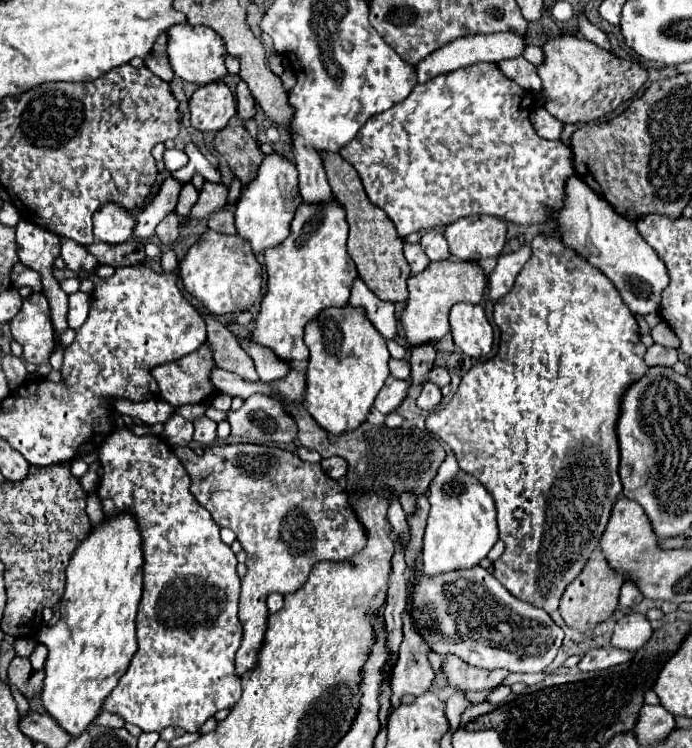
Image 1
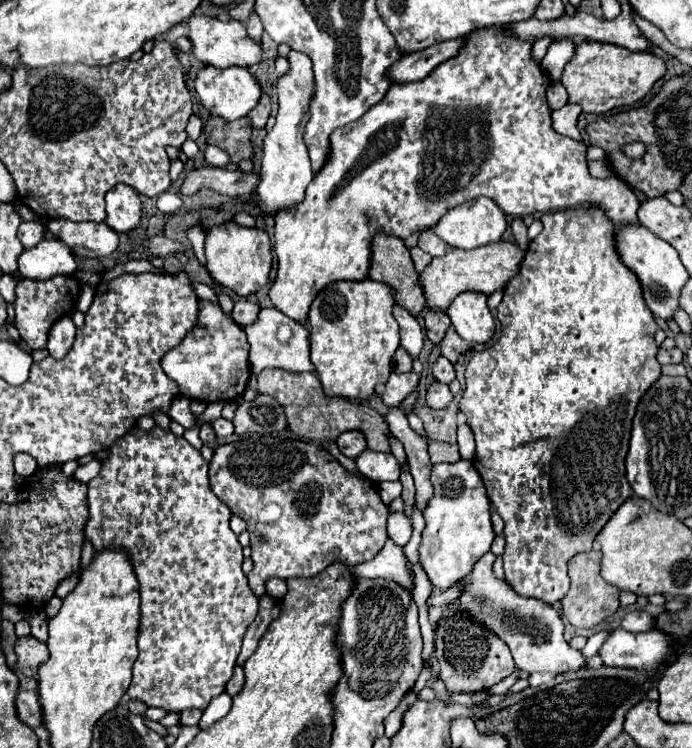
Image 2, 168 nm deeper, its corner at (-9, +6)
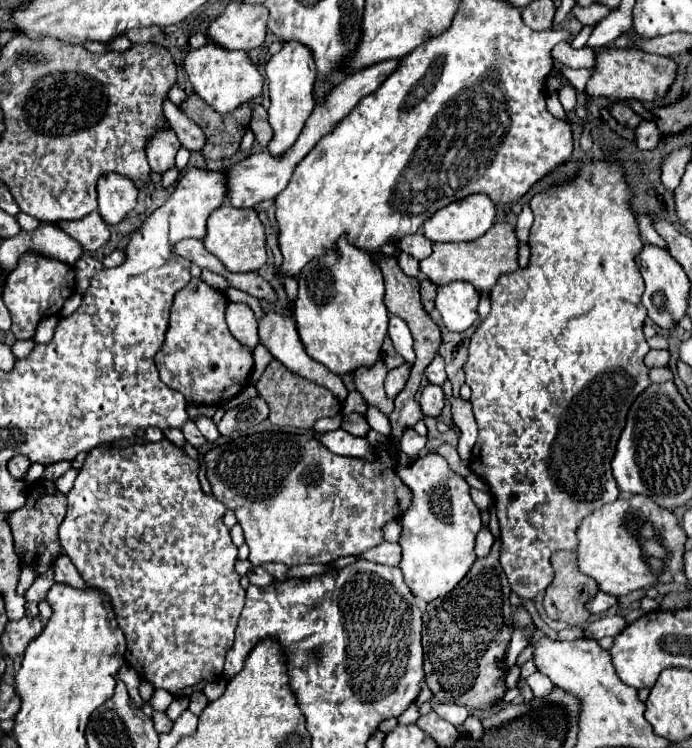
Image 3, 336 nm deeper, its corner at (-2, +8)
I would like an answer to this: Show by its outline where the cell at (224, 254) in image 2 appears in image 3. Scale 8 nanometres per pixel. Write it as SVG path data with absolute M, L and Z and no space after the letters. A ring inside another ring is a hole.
M224 203L208 217L208 233L204 237L204 245L208 251L212 251L228 271L234 273L246 273L246 271L258 271L266 263L266 233L264 225L258 219L258 213L254 209L238 209L230 203Z

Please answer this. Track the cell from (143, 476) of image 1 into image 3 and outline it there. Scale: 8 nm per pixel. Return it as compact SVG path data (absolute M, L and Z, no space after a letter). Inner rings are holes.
M162 439L158 443L136 441L122 449L96 447L86 455L86 461L74 481L74 487L66 495L68 497L68 513L58 529L60 545L62 545L64 553L70 557L70 561L74 563L74 567L78 569L80 577L86 581L86 585L92 589L98 589L110 597L116 621L126 635L126 645L128 645L126 663L130 667L134 667L140 673L140 677L148 679L156 689L166 689L172 695L178 693L178 697L188 697L194 691L202 691L206 683L212 683L212 681L216 681L216 677L222 675L224 657L226 657L226 651L234 643L234 629L236 629L238 617L244 607L244 589L240 587L240 577L234 571L238 547L232 543L228 527L222 521L226 507L218 499L204 495L200 481L198 481L198 471L200 471L200 465L194 459L190 459L182 447L172 445L168 439Z

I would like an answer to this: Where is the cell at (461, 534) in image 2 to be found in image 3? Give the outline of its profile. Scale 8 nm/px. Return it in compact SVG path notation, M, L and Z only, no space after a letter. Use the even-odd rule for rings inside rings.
M428 453L416 459L414 465L396 467L396 471L414 495L410 509L402 515L402 533L398 541L402 547L402 561L398 567L410 591L430 603L450 593L476 561L474 539L482 527L480 511L470 497L466 479L456 475L438 453Z

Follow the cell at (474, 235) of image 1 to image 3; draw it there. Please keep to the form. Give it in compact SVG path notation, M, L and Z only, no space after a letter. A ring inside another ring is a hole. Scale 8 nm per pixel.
M476 193L438 209L422 225L422 231L430 241L472 241L494 225L494 215L492 199L484 193Z

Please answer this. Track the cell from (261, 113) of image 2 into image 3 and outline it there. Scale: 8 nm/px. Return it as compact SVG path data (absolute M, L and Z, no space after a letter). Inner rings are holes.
M256 105L254 107L254 113L252 113L252 121L250 121L250 129L254 131L258 143L262 149L268 147L270 139L272 139L272 127L268 123L268 113L262 105Z

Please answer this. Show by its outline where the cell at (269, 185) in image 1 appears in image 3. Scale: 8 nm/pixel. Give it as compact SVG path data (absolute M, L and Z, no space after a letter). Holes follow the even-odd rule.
M284 43L284 47L276 55L272 55L272 59L266 63L266 75L270 81L270 101L272 101L268 107L268 115L270 125L274 129L274 139L270 141L268 151L272 155L282 155L298 139L306 119L314 109L316 63L312 59L312 51L308 51L308 47L304 47L302 43Z

